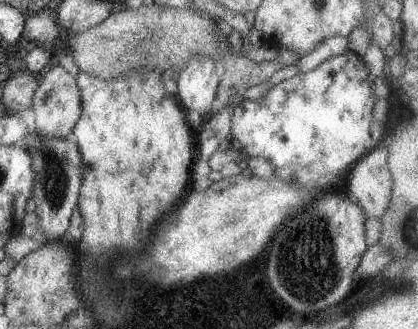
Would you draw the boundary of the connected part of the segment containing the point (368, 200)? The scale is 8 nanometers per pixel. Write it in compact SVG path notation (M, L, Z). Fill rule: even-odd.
M381 144L364 154L348 175L348 195L359 205L367 218L381 219L390 205L393 177L388 149Z

